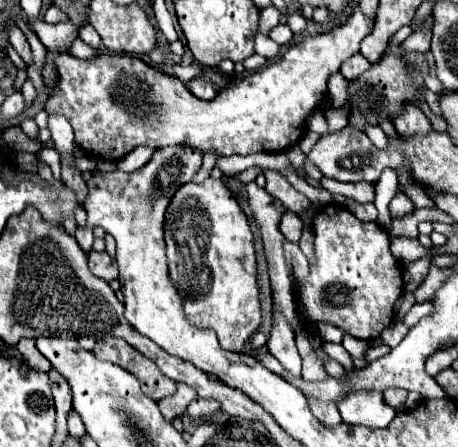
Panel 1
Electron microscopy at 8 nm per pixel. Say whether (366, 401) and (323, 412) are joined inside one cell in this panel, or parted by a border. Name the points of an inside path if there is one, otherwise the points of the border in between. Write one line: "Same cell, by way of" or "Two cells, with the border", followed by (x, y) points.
Two cells, with the border (337, 405), (343, 423)

